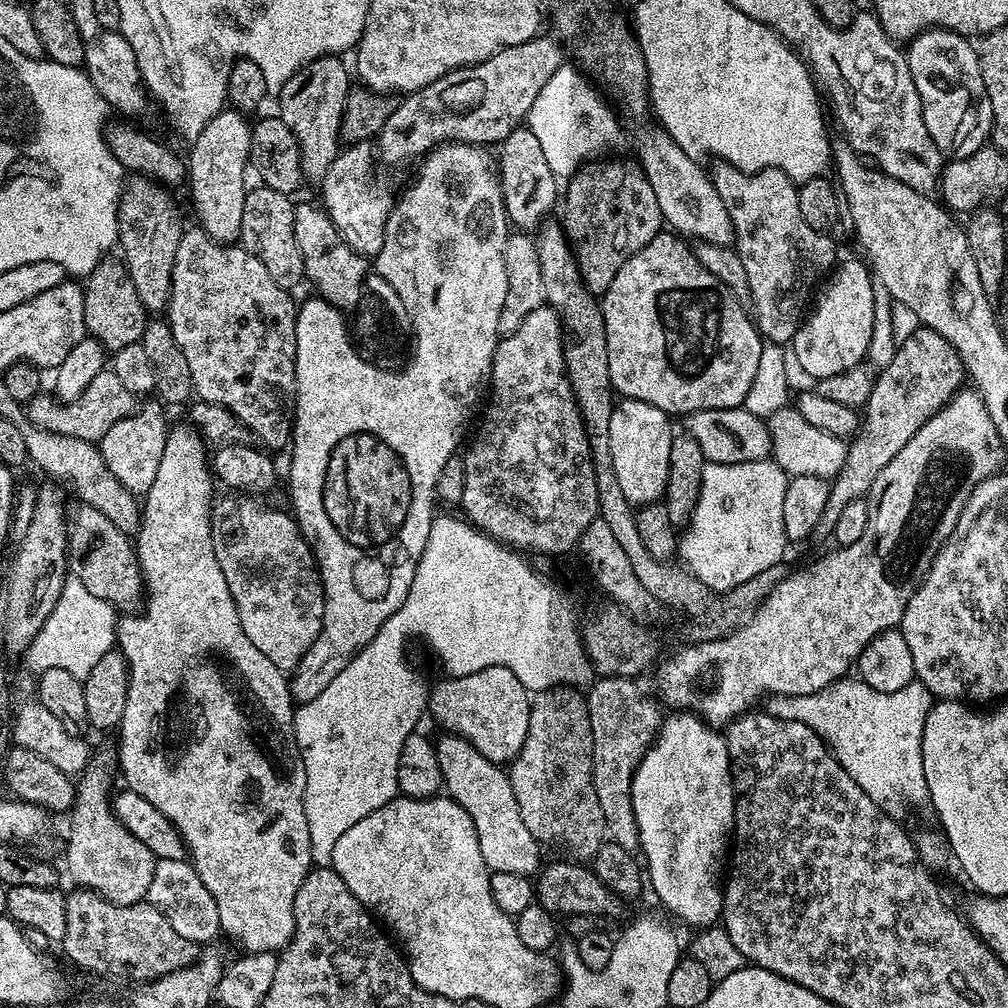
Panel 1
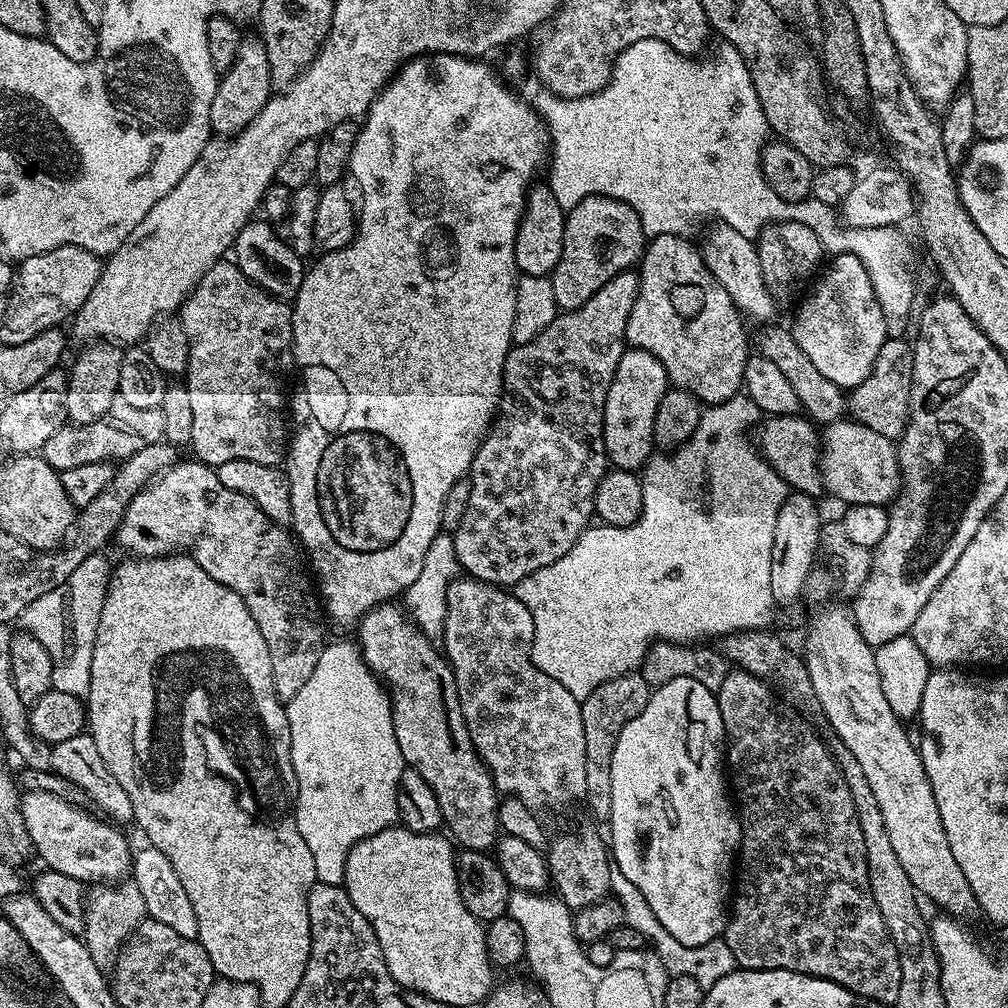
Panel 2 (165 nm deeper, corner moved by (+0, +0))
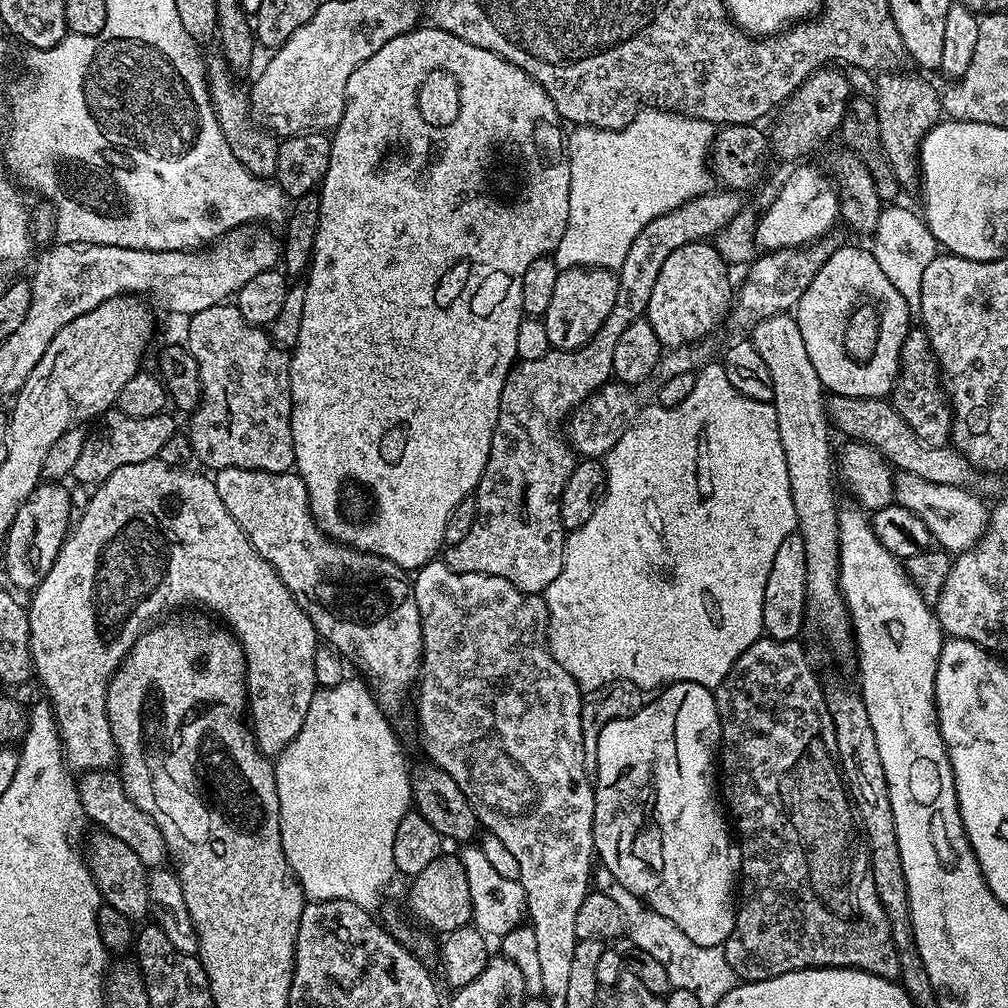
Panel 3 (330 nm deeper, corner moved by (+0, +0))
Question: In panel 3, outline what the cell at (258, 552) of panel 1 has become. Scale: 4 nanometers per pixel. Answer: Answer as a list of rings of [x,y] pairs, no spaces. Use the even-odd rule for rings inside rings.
[[[157,458],[146,462],[134,462],[134,466],[122,466],[118,470],[114,470],[114,474],[110,474],[110,478],[103,480],[93,492],[96,493],[89,498],[88,505],[85,506],[84,513],[80,516],[80,521],[78,521],[78,516],[75,523],[71,525],[64,545],[58,550],[58,558],[54,562],[54,566],[50,566],[50,574],[46,574],[43,582],[31,593],[32,604],[27,605],[34,676],[37,681],[40,679],[40,684],[44,687],[49,702],[52,703],[50,712],[55,717],[59,728],[60,740],[63,744],[63,759],[68,768],[76,774],[91,774],[111,769],[117,763],[116,743],[112,737],[106,708],[108,683],[112,675],[120,669],[124,659],[128,657],[128,652],[134,646],[136,639],[153,627],[163,617],[160,615],[167,608],[180,608],[183,604],[196,603],[205,604],[210,611],[217,612],[221,616],[219,619],[227,625],[232,635],[239,640],[244,648],[246,670],[248,671],[247,711],[250,713],[252,735],[255,736],[256,745],[260,747],[260,751],[265,756],[275,758],[281,755],[285,746],[302,729],[306,712],[318,689],[315,676],[315,652],[318,647],[318,637],[310,618],[306,618],[302,606],[298,606],[298,602],[290,594],[290,590],[286,590],[286,586],[282,582],[282,578],[278,578],[274,566],[270,566],[270,562],[266,562],[266,558],[262,558],[262,554],[258,554],[258,550],[254,550],[254,546],[248,535],[242,530],[242,526],[238,526],[238,522],[234,522],[234,518],[230,518],[230,510],[226,510],[226,506],[222,506],[222,498],[218,498],[215,483],[209,477],[207,480],[206,477],[199,476],[196,472],[187,472],[184,466],[173,466]]]

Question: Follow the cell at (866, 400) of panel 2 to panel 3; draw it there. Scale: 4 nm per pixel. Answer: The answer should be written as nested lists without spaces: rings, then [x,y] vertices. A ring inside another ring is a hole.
[[[909,327],[900,351],[900,374],[896,377],[896,386],[890,393],[890,403],[896,407],[898,414],[906,418],[906,426],[918,434],[918,438],[926,446],[945,447],[952,438],[952,405],[948,393],[944,390],[944,382],[940,375],[940,366],[930,346],[930,338],[924,333],[923,327]]]

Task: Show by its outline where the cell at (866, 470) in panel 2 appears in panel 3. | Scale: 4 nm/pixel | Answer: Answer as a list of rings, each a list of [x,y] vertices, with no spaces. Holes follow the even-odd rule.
[[[909,472],[897,475],[895,482],[895,499],[906,510],[918,514],[922,522],[926,522],[926,528],[930,530],[933,541],[943,551],[959,554],[970,550],[984,539],[990,508],[979,500],[981,497],[975,491],[958,486],[938,486],[938,482],[926,482],[926,478],[918,478]]]

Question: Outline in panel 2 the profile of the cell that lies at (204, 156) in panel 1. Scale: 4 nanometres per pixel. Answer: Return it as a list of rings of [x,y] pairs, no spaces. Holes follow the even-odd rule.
[[[244,38],[238,46],[238,54],[234,58],[234,64],[230,66],[228,72],[223,73],[216,81],[214,102],[210,102],[210,122],[212,123],[213,133],[220,138],[231,138],[238,135],[243,128],[250,126],[250,122],[254,122],[254,118],[258,118],[262,106],[266,106],[266,102],[273,95],[274,85],[272,83],[272,75],[270,74],[270,62],[266,58],[264,43],[259,38],[252,38],[252,40]]]

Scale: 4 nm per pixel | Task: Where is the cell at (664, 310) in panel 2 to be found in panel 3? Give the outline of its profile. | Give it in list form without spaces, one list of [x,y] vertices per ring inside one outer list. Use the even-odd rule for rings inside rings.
[[[712,242],[678,246],[658,273],[654,291],[650,294],[650,306],[646,318],[654,326],[661,345],[669,349],[682,344],[696,344],[708,336],[720,323],[725,323],[734,300],[734,284],[728,277],[730,265],[722,258],[720,249]]]

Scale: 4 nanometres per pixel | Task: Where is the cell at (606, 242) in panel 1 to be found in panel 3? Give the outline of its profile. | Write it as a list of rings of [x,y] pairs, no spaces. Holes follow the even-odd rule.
[[[566,268],[554,282],[554,295],[543,314],[546,338],[555,351],[578,350],[590,342],[604,322],[610,310],[614,310],[614,298],[618,298],[620,281],[615,271],[607,268]]]

